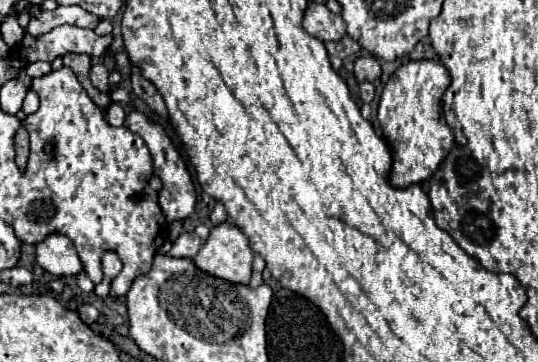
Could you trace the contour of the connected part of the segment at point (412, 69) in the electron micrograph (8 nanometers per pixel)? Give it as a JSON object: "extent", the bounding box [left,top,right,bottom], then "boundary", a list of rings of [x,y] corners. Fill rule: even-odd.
{"extent":[378,60,454,188],"boundary":[[[416,60],[402,64],[386,82],[378,106],[378,122],[392,152],[388,182],[394,188],[408,188],[432,178],[440,162],[454,146],[454,134],[446,126],[440,108],[450,74],[438,60]]]}

